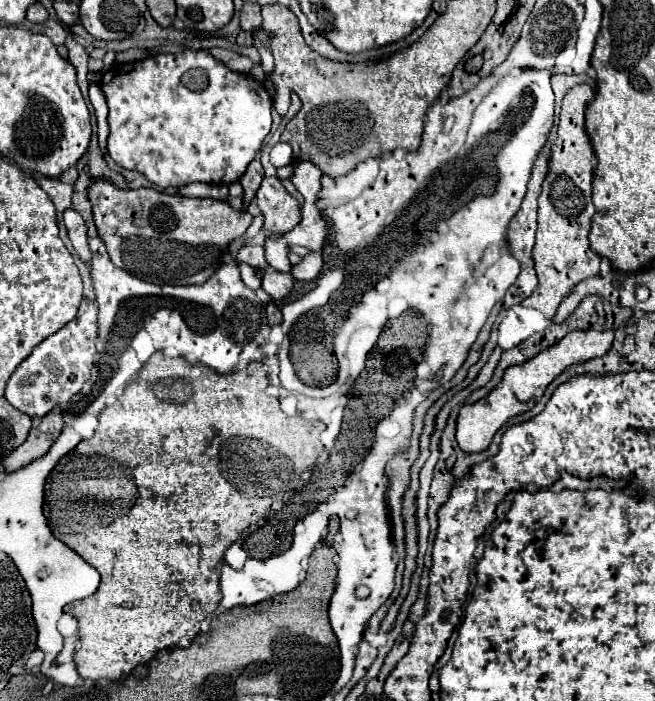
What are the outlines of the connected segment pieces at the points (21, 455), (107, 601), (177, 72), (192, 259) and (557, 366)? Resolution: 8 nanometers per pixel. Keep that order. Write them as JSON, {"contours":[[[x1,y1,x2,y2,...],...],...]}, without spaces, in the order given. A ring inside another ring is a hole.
{"contours":[[[56,408,52,412,48,412,42,420,40,420,40,426,38,428,32,428,26,442,22,446,18,446,6,460,4,460,4,466,8,470,14,470,14,468,20,468,24,464,28,464,30,460,34,458,40,458,48,452,50,444,58,438,60,430,62,430,64,422,62,422,62,410]],[[154,352,124,394,102,410,94,436,82,440,48,476,44,514,52,534,102,576,100,588,90,598,64,608,80,626,76,670,82,678,120,678,162,648,174,646,182,638,192,640,200,632,202,620,220,602,216,568,226,548,248,526,248,530,266,526,262,516,272,510,278,496,282,502,288,498,288,514,282,518,290,524,312,512,312,484,308,488,308,482,302,480,302,474,320,456,312,458,312,422,282,422,282,416,270,416,280,410,280,404,278,398,266,396,266,386,266,368,260,362,248,364,242,372,218,374,200,362,194,364,180,356,164,358],[290,424,302,424,296,428,304,430,288,430]],[[184,48,182,52,176,54,158,54,158,56,148,56,140,62,130,62,130,64,114,64,100,80,100,88,106,96,108,102,108,126,110,126,110,134,108,134,108,154,116,160,116,164,120,164,122,168,128,170,136,170,142,172,150,182,162,186,162,188,180,188,186,184,194,184,194,182,206,182,206,184,232,184,236,180,242,178,242,174,246,172,248,164,256,158,256,154,262,148,264,138,270,132,270,110,272,110,272,98,266,90,266,86,262,82,256,84,256,80,250,74,236,74,234,70,228,70,220,60,212,58,212,54,208,54,208,50,194,50,194,48]],[[108,178,90,182,88,200,112,264,152,284,204,284,222,264,228,244,252,222,248,212,232,210,222,200,170,196,152,188,118,188]],[[574,330,572,334,564,336,560,342,556,342,556,346,550,346,548,350,542,350,540,354,536,354,534,358,530,358,528,362,510,366,504,372,504,378,500,380,500,384,482,400,474,402,474,404,466,404,462,406,458,418,456,418,456,440,460,444,460,448,464,452,482,452,488,448,488,444,492,442,492,436,506,424,506,420,510,416,522,414,526,410,530,410,532,404,536,404,546,386,570,364,576,362,584,362,590,358,598,358,604,356,614,340,614,332,612,330]]]}

